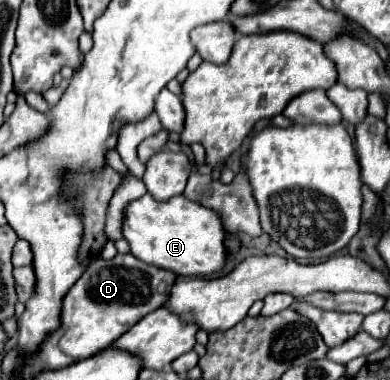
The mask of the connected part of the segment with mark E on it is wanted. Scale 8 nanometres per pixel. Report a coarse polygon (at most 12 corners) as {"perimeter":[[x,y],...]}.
{"perimeter":[[148,193],[124,207],[140,261],[182,277],[226,263],[214,211]]}

